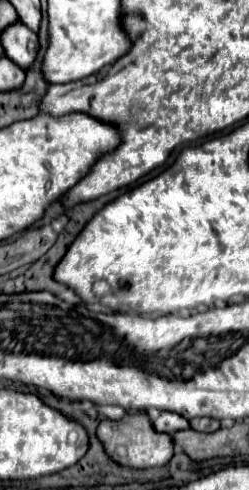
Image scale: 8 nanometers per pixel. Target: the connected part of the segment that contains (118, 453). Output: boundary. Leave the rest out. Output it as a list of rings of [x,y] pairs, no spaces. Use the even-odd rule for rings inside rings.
[[[125,413],[119,421],[103,419],[97,427],[97,439],[101,441],[105,453],[109,459],[113,459],[119,465],[133,467],[133,469],[149,469],[149,467],[163,467],[173,457],[173,441],[165,433],[157,433],[149,421],[149,417],[139,413]]]

